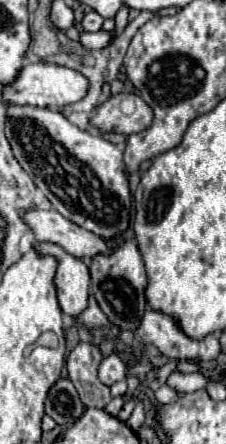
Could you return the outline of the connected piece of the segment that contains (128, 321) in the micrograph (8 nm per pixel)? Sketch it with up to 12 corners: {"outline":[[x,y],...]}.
{"outline":[[135,242],[89,264],[101,310],[137,332],[147,274]]}

